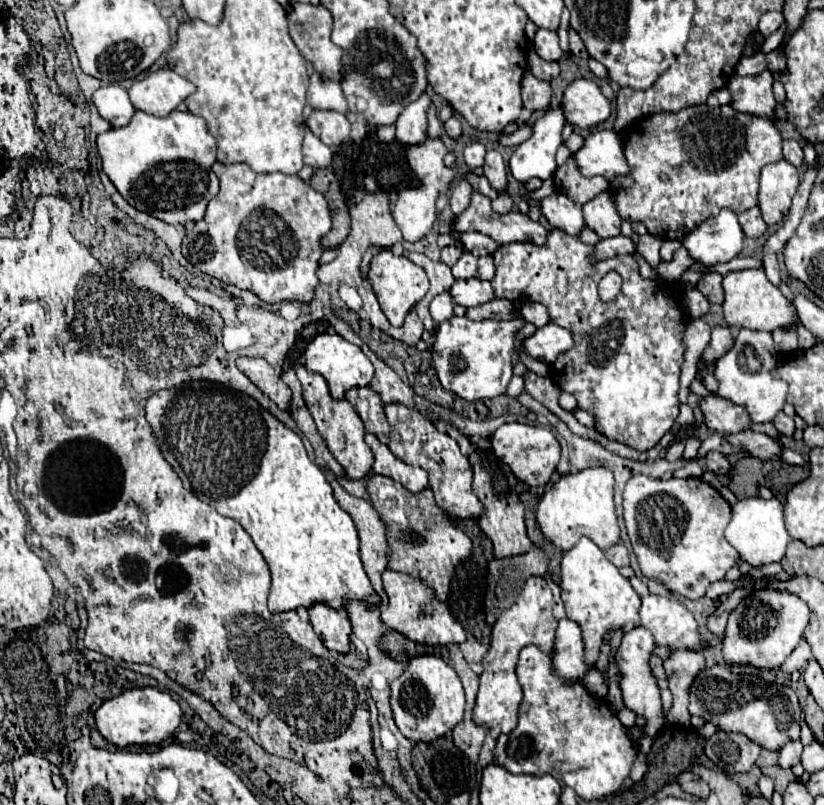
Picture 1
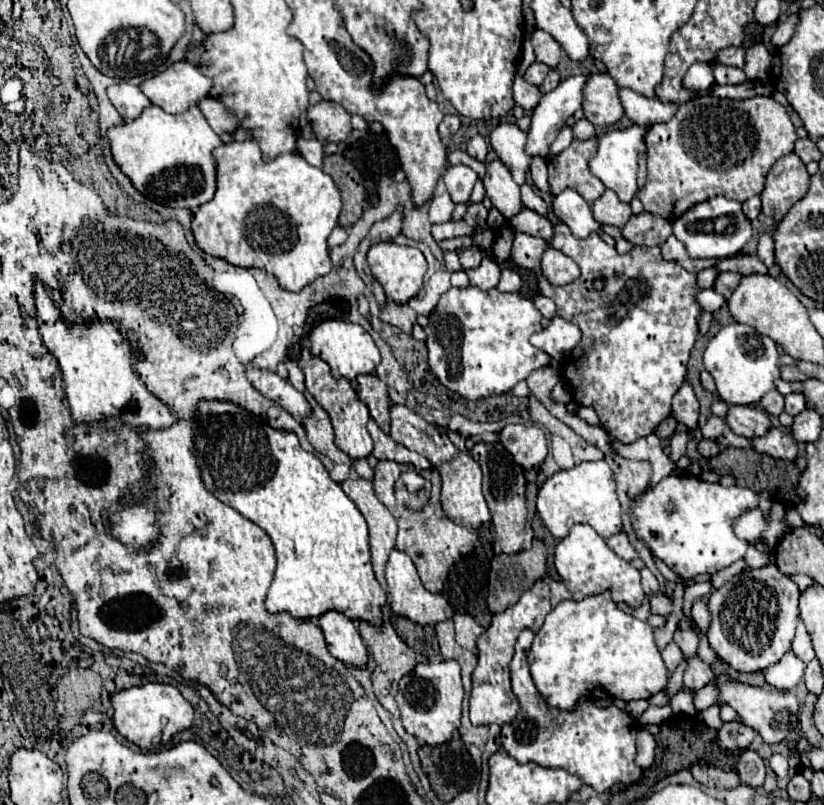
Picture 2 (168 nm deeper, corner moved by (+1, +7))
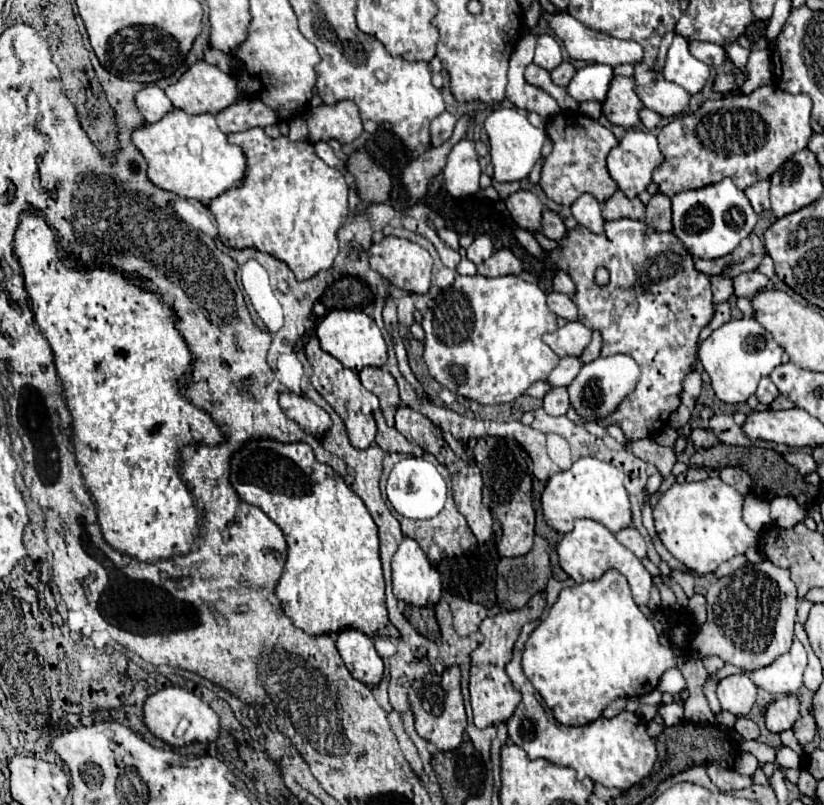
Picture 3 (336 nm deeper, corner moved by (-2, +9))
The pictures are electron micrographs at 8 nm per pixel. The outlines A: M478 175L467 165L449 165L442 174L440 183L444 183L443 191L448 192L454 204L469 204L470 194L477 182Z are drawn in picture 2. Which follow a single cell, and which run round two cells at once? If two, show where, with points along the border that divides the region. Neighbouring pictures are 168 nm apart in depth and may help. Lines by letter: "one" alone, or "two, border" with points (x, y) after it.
A: one

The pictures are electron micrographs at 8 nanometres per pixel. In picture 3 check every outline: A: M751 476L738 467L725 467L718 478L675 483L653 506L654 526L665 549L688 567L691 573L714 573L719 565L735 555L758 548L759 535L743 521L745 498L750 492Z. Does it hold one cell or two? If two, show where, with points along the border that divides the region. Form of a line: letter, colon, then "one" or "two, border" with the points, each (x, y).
A: two, border (718, 478), (734, 486), (740, 492), (750, 493)

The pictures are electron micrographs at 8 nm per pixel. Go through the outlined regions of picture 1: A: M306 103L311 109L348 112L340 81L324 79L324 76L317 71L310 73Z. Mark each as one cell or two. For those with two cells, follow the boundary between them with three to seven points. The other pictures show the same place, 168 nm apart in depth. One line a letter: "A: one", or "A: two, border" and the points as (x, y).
A: one

